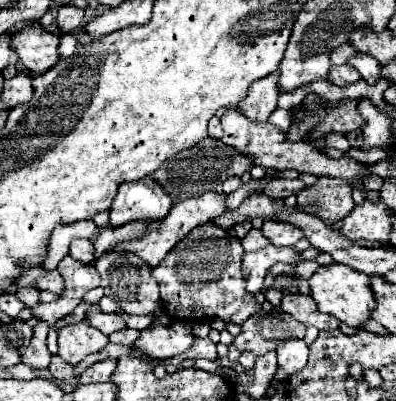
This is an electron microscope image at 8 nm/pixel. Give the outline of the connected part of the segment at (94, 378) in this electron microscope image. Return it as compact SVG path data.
M104 360L104 362L98 362L98 364L92 364L80 378L82 384L90 384L90 382L108 382L112 372L116 368L116 360Z

